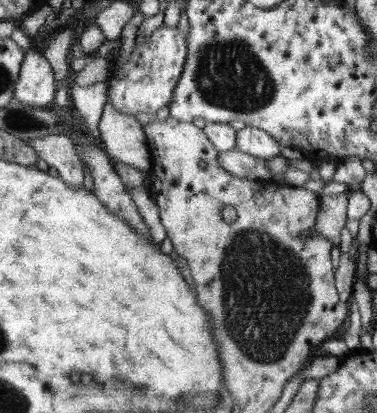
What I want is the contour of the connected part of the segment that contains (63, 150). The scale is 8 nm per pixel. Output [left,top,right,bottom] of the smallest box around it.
[24,134,84,188]

